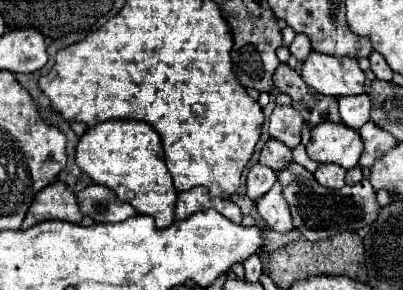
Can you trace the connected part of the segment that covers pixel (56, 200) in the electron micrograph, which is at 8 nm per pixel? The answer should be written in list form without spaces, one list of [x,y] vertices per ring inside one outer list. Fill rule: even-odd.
[[[56,181],[56,183],[50,183],[46,189],[42,189],[38,193],[38,197],[32,201],[22,227],[28,229],[30,225],[36,225],[36,223],[48,221],[48,219],[80,223],[82,217],[84,215],[80,213],[78,205],[76,205],[74,193],[68,189],[66,183]]]

